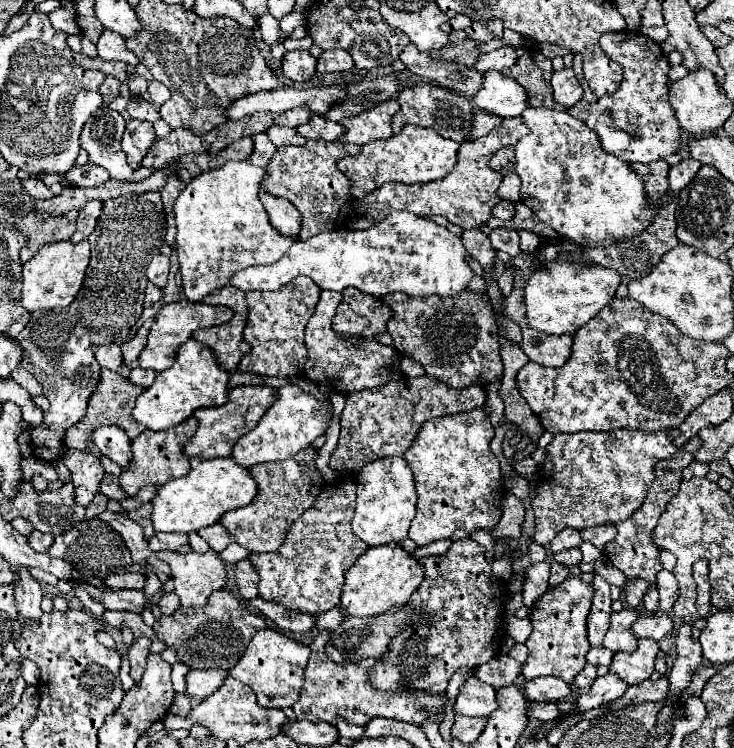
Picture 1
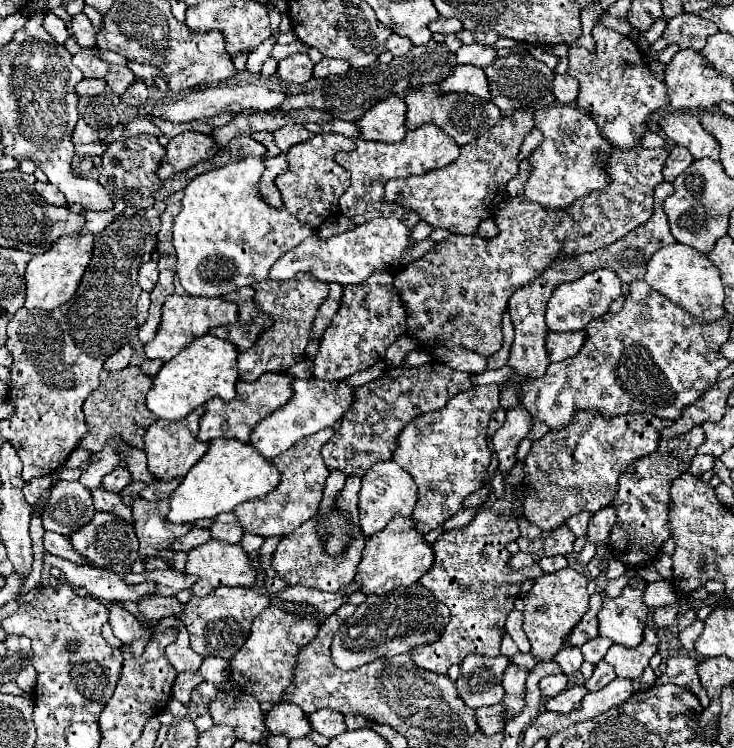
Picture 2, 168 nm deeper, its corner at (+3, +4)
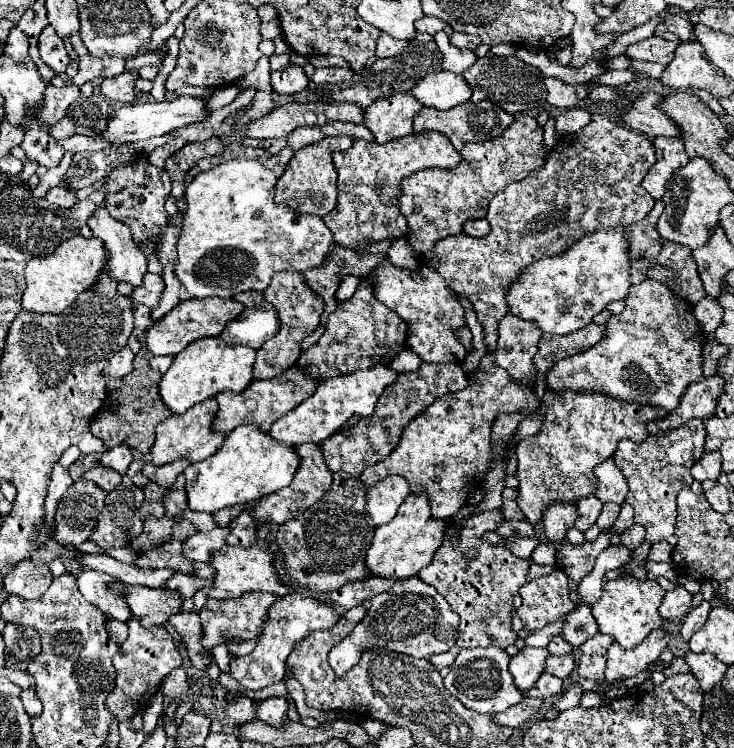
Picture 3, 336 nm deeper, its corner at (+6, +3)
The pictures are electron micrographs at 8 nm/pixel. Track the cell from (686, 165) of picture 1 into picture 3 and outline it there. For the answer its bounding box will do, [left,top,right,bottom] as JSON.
[642,137,690,199]

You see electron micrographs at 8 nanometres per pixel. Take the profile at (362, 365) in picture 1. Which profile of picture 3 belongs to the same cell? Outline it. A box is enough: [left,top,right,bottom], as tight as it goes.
[336,275,358,303]

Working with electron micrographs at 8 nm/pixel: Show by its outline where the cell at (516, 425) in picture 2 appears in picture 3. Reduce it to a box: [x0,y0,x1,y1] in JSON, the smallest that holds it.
[418,509,554,669]

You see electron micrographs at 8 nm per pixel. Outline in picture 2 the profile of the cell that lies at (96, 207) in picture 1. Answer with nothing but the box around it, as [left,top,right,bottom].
[81,210,119,234]

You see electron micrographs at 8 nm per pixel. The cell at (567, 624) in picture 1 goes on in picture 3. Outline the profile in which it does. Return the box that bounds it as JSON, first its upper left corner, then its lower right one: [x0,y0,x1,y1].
[516,569,576,633]

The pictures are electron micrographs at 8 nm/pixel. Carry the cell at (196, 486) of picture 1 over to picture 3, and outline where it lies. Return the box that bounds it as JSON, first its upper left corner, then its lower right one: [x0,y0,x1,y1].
[184,425,300,513]

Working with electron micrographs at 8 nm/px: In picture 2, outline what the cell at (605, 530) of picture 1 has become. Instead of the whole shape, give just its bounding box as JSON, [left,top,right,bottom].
[587,506,617,544]

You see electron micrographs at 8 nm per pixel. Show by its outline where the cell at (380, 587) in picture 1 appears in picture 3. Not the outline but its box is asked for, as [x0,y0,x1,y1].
[366,495,446,581]

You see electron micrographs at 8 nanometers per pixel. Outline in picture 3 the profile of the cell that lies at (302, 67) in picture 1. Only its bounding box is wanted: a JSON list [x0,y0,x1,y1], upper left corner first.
[272,65,308,93]

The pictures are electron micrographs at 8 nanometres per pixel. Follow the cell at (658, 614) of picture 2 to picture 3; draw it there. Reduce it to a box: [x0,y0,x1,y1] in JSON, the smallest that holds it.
[660,587,692,621]

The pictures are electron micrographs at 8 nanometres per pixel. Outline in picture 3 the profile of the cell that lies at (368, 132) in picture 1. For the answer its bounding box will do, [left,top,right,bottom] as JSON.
[364,95,422,143]

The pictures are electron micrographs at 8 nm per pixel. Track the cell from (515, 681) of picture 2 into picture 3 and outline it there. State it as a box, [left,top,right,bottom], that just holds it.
[510,647,548,693]

